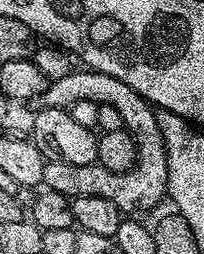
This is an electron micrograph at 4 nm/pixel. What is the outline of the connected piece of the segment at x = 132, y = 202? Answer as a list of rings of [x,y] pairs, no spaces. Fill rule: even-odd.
[[[85,66],[75,67],[64,78],[56,78],[50,81],[48,90],[36,98],[32,98],[28,104],[31,109],[39,108],[65,108],[69,109],[76,102],[96,102],[98,105],[116,106],[122,119],[122,126],[130,133],[136,146],[136,162],[126,172],[113,172],[110,176],[102,176],[102,180],[90,180],[90,184],[77,188],[77,195],[87,196],[96,194],[96,198],[105,198],[107,202],[113,202],[123,214],[142,214],[138,212],[150,212],[161,200],[167,199],[168,193],[168,154],[164,146],[164,134],[160,134],[158,125],[158,112],[153,104],[146,100],[118,98],[120,88],[112,78],[112,74],[100,74],[96,70]]]

